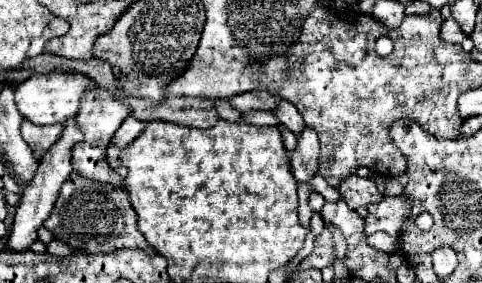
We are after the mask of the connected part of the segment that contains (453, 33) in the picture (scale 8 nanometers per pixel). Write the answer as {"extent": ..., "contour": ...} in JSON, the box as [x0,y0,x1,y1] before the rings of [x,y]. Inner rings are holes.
{"extent":[440,18,466,44],"contour":[[[454,18],[444,20],[440,36],[442,36],[442,40],[446,40],[446,42],[454,42],[454,44],[460,44],[460,42],[466,38],[466,34],[464,34],[462,28],[458,26],[458,22],[454,22]]]}

